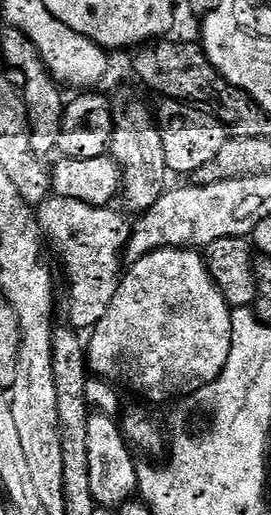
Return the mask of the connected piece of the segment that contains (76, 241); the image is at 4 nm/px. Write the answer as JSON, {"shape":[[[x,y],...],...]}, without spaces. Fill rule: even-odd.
{"shape":[[[65,197],[66,199],[50,199],[47,201],[43,207],[40,207],[40,220],[41,225],[44,228],[45,234],[48,236],[49,242],[50,239],[55,243],[58,247],[63,247],[64,250],[70,254],[70,283],[74,286],[74,308],[71,309],[70,315],[74,318],[73,326],[75,328],[78,327],[94,327],[98,323],[102,322],[105,318],[105,321],[109,318],[111,314],[112,307],[110,309],[110,304],[113,303],[117,293],[118,293],[118,281],[120,279],[120,259],[122,257],[122,253],[128,243],[131,242],[132,239],[132,223],[129,221],[118,211],[114,210],[114,207],[96,207],[92,205],[88,205],[86,202],[80,202],[79,199],[75,199],[73,197]]]}

